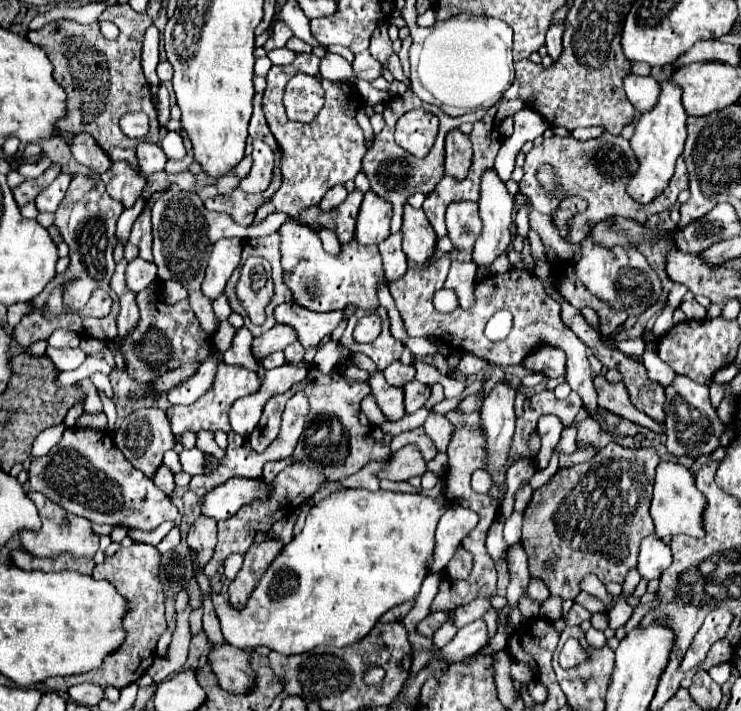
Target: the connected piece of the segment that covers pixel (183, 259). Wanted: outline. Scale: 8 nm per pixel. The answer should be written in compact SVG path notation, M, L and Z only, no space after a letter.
M172 186L172 190L168 190L168 194L164 194L152 206L152 228L154 228L154 262L158 266L158 274L162 278L176 278L188 288L190 292L188 300L194 314L200 320L202 330L208 336L212 336L218 330L220 320L212 310L212 302L208 302L208 298L204 298L198 292L198 280L204 280L208 258L216 240L230 236L246 238L246 228L232 222L228 214L208 210L196 192L186 192L178 186Z

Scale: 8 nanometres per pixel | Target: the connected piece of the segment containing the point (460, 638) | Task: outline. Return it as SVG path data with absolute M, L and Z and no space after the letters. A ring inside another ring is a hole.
M480 618L460 628L456 636L450 640L450 644L442 648L442 656L446 662L462 662L466 656L476 654L486 642L488 642L488 626Z

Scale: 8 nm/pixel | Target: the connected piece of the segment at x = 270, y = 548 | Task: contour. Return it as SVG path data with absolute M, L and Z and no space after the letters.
M268 540L262 544L252 544L250 550L244 554L244 566L228 586L230 602L232 606L236 606L236 610L242 610L246 606L262 574L268 570L268 566L280 554L280 550L282 550L282 542Z

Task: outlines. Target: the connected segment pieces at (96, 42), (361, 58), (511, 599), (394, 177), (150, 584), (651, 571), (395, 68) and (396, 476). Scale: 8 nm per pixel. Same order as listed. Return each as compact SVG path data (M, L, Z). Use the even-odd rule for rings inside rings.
M110 4L106 12L100 16L100 20L110 20L120 28L120 36L116 40L106 40L100 34L98 22L94 24L78 24L74 20L66 20L66 26L62 28L60 22L46 24L40 30L28 32L28 40L42 46L54 66L54 78L64 86L68 92L68 114L58 122L58 130L66 130L72 134L88 132L98 140L98 144L104 148L110 158L126 160L134 168L138 168L136 162L136 146L140 140L128 138L120 130L120 118L130 112L144 112L150 118L150 132L142 138L148 142L158 142L158 118L156 110L152 106L152 94L150 86L144 78L142 66L140 66L140 54L142 54L142 42L144 32L152 24L148 14L138 14L130 8L130 4Z
M368 50L355 55L353 72L358 79L372 82L382 74L382 64L374 59Z
M520 544L510 546L506 564L508 564L508 572L510 572L510 584L508 584L508 590L506 590L506 598L508 598L508 604L514 608L512 614L510 614L510 620L512 620L512 622L516 624L516 628L518 628L518 626L524 622L524 618L522 618L520 612L518 612L518 600L520 600L524 588L530 584L528 564L526 564L524 552L520 550Z
M406 90L402 96L394 96L392 100L388 100L384 104L384 120L386 120L386 126L380 134L376 134L370 150L366 152L364 160L362 160L362 172L366 174L368 182L370 182L370 190L378 196L382 196L386 202L392 204L394 208L394 216L392 216L392 234L400 230L402 226L402 212L404 212L404 204L408 202L408 198L416 192L422 192L422 194L430 194L434 190L434 186L444 178L444 138L448 134L448 130L452 128L458 128L462 122L478 122L480 118L486 116L486 110L476 110L476 112L470 112L470 114L464 114L464 116L458 116L458 118L452 118L448 114L444 114L440 108L436 106L430 106L426 102L422 102L420 98L416 98L416 94L412 94L412 90ZM412 108L428 108L430 112L434 112L438 118L440 118L440 132L438 132L438 138L432 146L432 150L428 152L428 156L424 158L416 158L412 154L408 154L402 146L396 144L394 140L394 124L396 120L406 114L408 110Z
M134 544L130 548L118 550L114 556L106 558L102 564L94 568L94 578L108 580L116 586L116 590L130 602L130 610L124 616L124 628L126 628L126 642L116 654L110 654L104 660L104 666L98 670L86 672L86 674L74 674L74 676L62 676L62 678L48 678L46 684L56 692L68 692L70 686L90 682L98 686L116 686L124 688L132 682L136 682L146 670L150 668L154 656L156 656L156 644L158 638L166 632L166 620L164 620L164 592L162 584L158 580L158 566L160 566L160 552L154 546L146 544Z
M648 536L640 544L640 556L638 556L638 572L644 580L656 580L660 574L672 564L670 546L662 540Z
M398 55L390 56L385 66L389 69L389 71L391 72L391 74L395 79L405 83L408 88L410 87L410 80L409 78L406 78L406 76L403 73Z
M404 446L396 454L392 454L386 470L380 472L380 478L388 480L410 480L412 476L422 476L426 472L426 460L416 446Z

